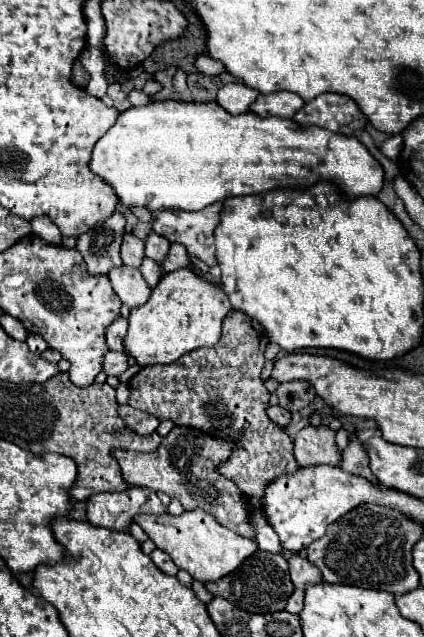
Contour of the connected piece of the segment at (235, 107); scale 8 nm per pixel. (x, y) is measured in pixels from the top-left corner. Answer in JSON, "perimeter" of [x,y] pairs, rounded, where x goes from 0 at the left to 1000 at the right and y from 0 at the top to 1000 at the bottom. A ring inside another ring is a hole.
{"perimeter":[[[542,130],[542,133],[528,133],[519,143],[514,143],[514,155],[509,162],[519,168],[528,168],[538,177],[547,181],[566,181],[566,177],[580,177],[590,162],[599,162],[608,152],[608,146],[571,130]]]}

